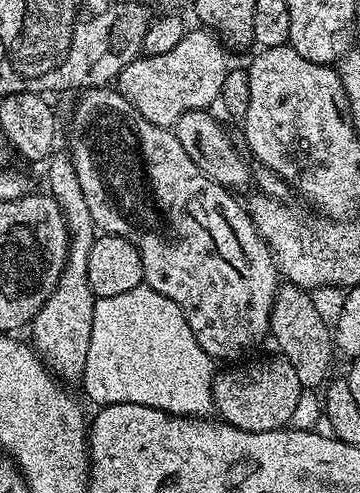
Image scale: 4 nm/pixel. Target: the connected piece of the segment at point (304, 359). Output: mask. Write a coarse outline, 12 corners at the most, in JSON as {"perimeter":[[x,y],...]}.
{"perimeter":[[282,283],[268,335],[302,389],[330,379],[333,333],[298,284]]}

